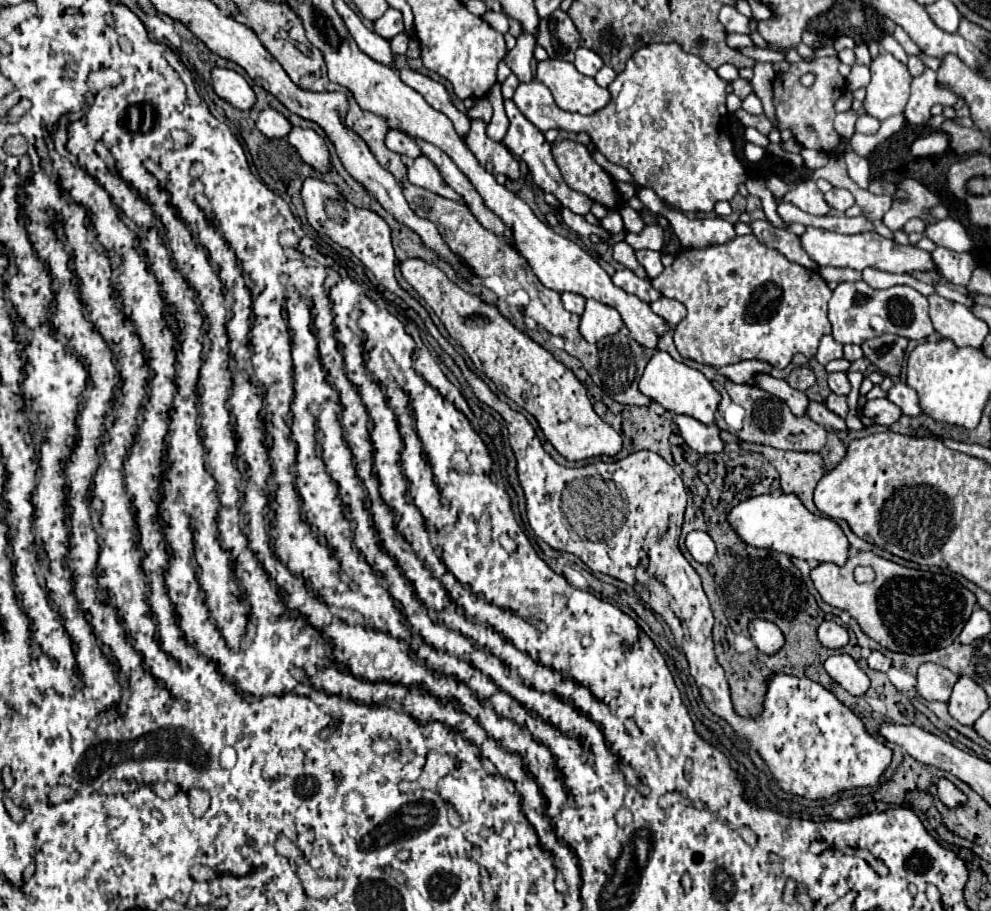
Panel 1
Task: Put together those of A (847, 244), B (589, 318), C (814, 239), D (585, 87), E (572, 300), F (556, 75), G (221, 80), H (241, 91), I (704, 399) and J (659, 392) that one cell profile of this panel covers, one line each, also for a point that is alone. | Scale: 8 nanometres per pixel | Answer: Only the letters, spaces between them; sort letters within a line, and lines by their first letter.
A C
B
D F
E
G H
I J

